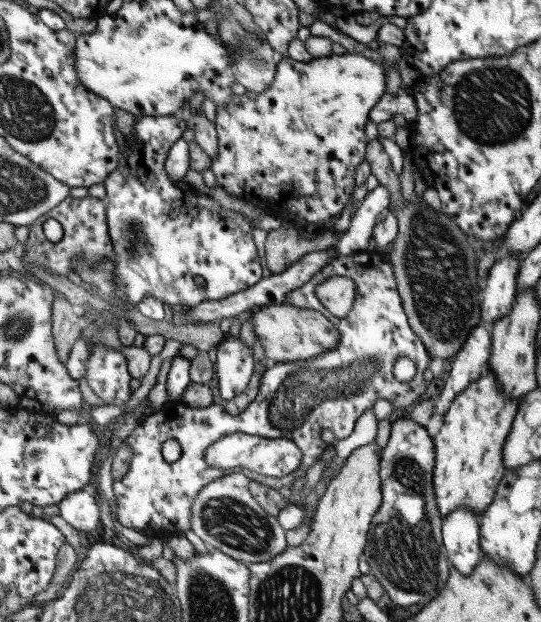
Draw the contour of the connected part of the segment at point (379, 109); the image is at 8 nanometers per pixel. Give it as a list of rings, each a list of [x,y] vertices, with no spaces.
[[[401,89],[397,91],[397,95],[389,95],[385,93],[374,103],[374,107],[367,115],[367,121],[371,121],[373,125],[391,119],[395,114],[405,116],[407,111],[407,123],[412,124],[416,117],[416,106],[413,97],[405,94]]]

